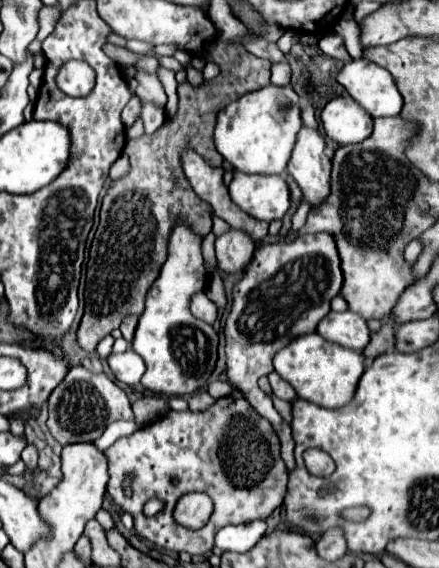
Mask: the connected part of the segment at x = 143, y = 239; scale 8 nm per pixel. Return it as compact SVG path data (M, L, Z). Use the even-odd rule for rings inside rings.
M217 41L211 45L205 55L205 61L217 63L219 65L219 75L211 81L203 81L199 87L193 87L189 81L181 83L177 93L179 93L179 111L173 119L167 119L165 125L159 129L157 135L143 135L139 139L129 139L125 145L125 151L131 161L131 171L121 177L111 181L111 187L107 189L107 195L103 197L101 205L101 215L99 215L99 227L95 231L91 251L89 251L89 261L85 267L85 315L81 319L77 339L79 345L85 351L95 351L95 345L109 335L113 329L121 325L121 321L127 315L141 315L143 305L145 305L145 295L153 281L159 277L161 265L167 261L167 247L169 247L169 235L177 223L187 223L195 235L207 235L211 231L211 205L201 201L197 193L191 189L183 169L181 169L181 149L191 145L209 165L221 167L223 157L215 149L213 141L213 129L217 125L217 113L225 109L231 101L243 97L245 93L259 91L269 85L269 75L271 75L271 63L265 59L259 59L245 51L243 45L239 43L223 43Z

